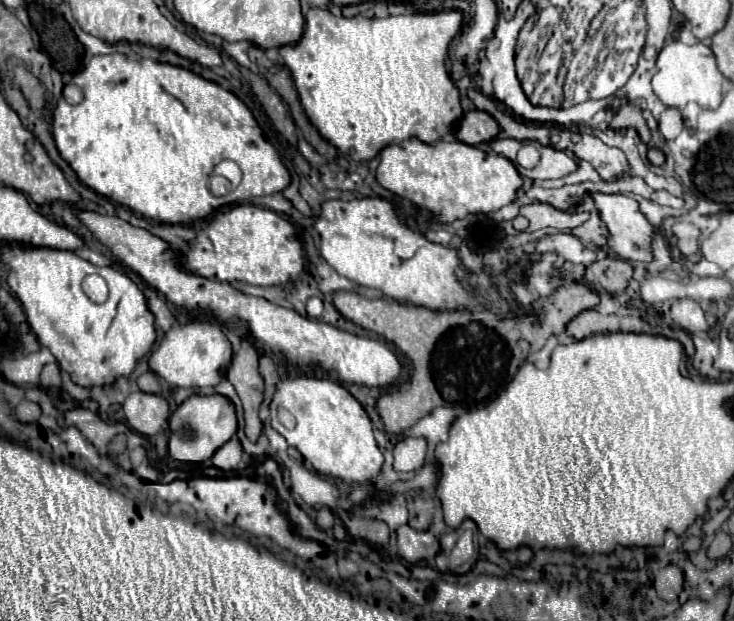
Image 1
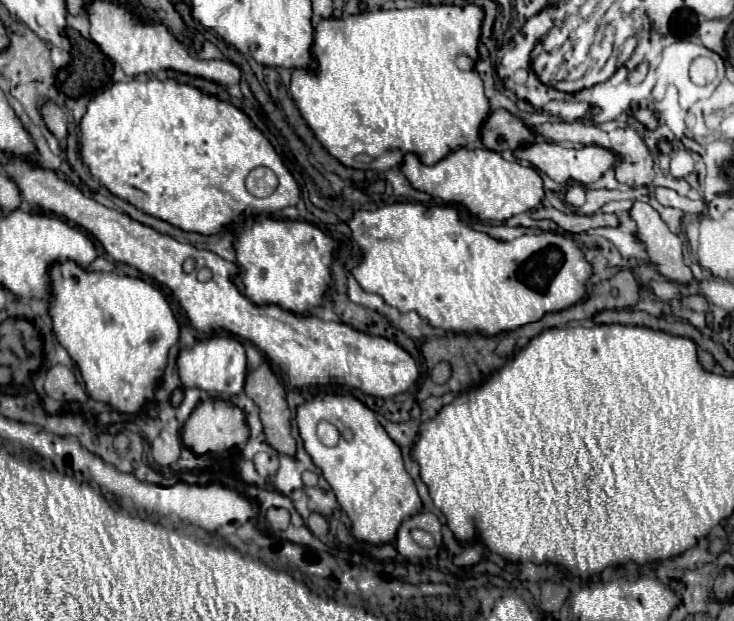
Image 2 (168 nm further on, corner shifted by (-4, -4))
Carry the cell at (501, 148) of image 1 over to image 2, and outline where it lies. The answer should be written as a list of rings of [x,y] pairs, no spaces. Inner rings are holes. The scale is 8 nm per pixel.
[[[540,141],[540,143],[532,143],[532,145],[524,145],[524,147],[516,149],[514,155],[516,155],[516,159],[530,163],[532,167],[546,173],[548,177],[552,177],[554,181],[558,181],[562,185],[568,185],[572,181],[576,181],[580,185],[590,185],[590,183],[598,181],[610,167],[618,165],[618,155],[614,151],[598,147],[598,145],[586,145],[586,147],[574,149],[574,147],[562,147],[560,143]]]

